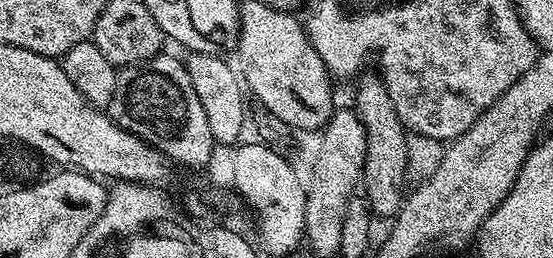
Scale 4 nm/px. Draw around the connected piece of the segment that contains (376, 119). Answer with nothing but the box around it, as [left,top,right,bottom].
[353,71,410,218]

